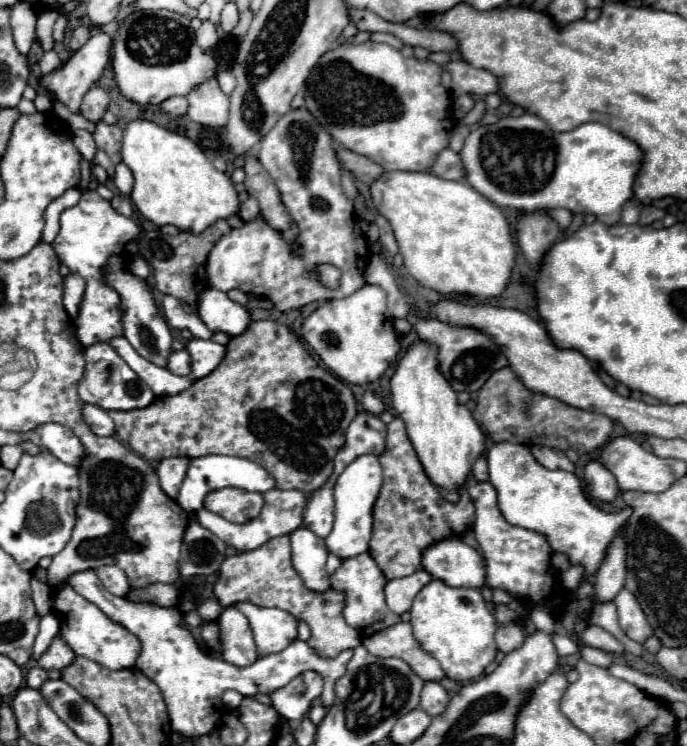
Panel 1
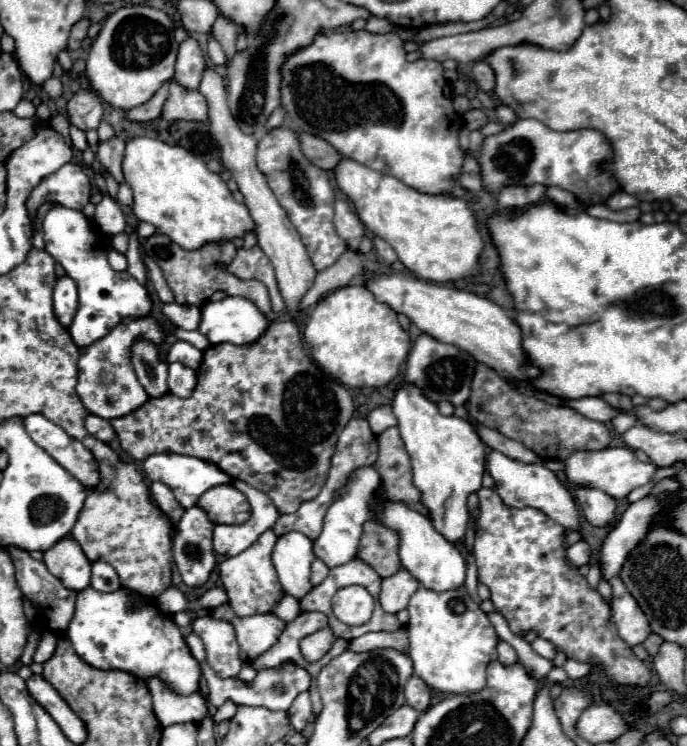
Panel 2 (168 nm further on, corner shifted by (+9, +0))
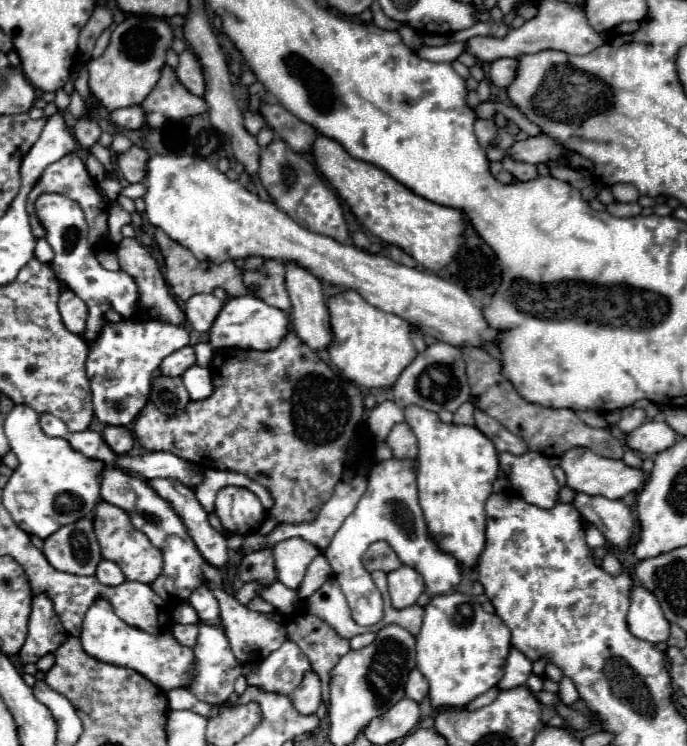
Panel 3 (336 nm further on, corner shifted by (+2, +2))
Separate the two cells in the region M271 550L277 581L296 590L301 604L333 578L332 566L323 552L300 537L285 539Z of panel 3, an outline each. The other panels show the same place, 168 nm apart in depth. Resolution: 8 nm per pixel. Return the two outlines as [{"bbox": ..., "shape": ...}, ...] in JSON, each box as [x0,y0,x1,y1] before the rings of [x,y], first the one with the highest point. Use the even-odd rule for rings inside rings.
[{"bbox":[271,537,320,590],"shape":[[[300,537],[285,539],[271,550],[277,581],[293,590],[298,589],[308,566],[320,553],[317,547]]]},{"bbox":[296,552,333,604],"shape":[[[320,552],[308,566],[303,582],[296,589],[296,598],[302,604],[309,595],[313,595],[313,592],[318,591],[331,578],[333,578],[332,566],[328,563],[327,557],[324,557],[323,552]]]}]

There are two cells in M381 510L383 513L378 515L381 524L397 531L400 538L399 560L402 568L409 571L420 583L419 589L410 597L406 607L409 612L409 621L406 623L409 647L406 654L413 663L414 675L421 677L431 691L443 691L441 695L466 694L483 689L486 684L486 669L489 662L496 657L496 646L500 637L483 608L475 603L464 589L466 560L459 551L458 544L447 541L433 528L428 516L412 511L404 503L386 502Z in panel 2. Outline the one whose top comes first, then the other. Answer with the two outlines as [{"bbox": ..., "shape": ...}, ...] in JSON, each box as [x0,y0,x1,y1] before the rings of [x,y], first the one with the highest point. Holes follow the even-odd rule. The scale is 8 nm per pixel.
[{"bbox":[378,502,466,591],"shape":[[[386,502],[380,511],[383,510],[378,519],[381,524],[397,531],[400,538],[399,560],[402,568],[409,571],[421,587],[432,591],[450,591],[464,588],[466,579],[466,560],[458,549],[458,544],[447,541],[437,529],[433,528],[428,516],[412,511],[398,502]]]},{"bbox":[406,586,500,695],"shape":[[[419,586],[410,597],[406,608],[409,612],[409,621],[406,623],[409,647],[406,654],[413,663],[414,675],[421,677],[431,691],[443,691],[441,695],[466,694],[483,689],[486,684],[486,669],[489,662],[496,657],[496,646],[500,637],[483,608],[469,597],[467,591],[460,588],[438,592]]]}]

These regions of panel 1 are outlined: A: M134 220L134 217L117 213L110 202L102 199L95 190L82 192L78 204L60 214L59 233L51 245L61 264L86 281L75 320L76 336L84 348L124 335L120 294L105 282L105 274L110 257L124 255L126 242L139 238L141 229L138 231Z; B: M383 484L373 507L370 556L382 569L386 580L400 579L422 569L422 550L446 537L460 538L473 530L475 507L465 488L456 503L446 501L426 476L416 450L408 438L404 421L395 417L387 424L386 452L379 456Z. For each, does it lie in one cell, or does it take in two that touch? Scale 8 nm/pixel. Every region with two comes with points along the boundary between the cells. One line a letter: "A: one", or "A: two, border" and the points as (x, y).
A: one
B: one

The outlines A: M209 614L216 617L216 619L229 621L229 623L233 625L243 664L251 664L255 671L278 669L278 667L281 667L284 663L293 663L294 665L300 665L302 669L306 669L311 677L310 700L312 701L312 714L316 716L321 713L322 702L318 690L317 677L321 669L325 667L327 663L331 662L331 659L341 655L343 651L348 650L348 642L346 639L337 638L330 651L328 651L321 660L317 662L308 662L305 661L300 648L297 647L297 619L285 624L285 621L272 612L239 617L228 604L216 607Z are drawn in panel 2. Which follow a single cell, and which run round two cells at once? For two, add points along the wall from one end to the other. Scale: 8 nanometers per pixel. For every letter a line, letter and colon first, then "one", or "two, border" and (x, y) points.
A: two, border (286, 624), (274, 643), (249, 663)

